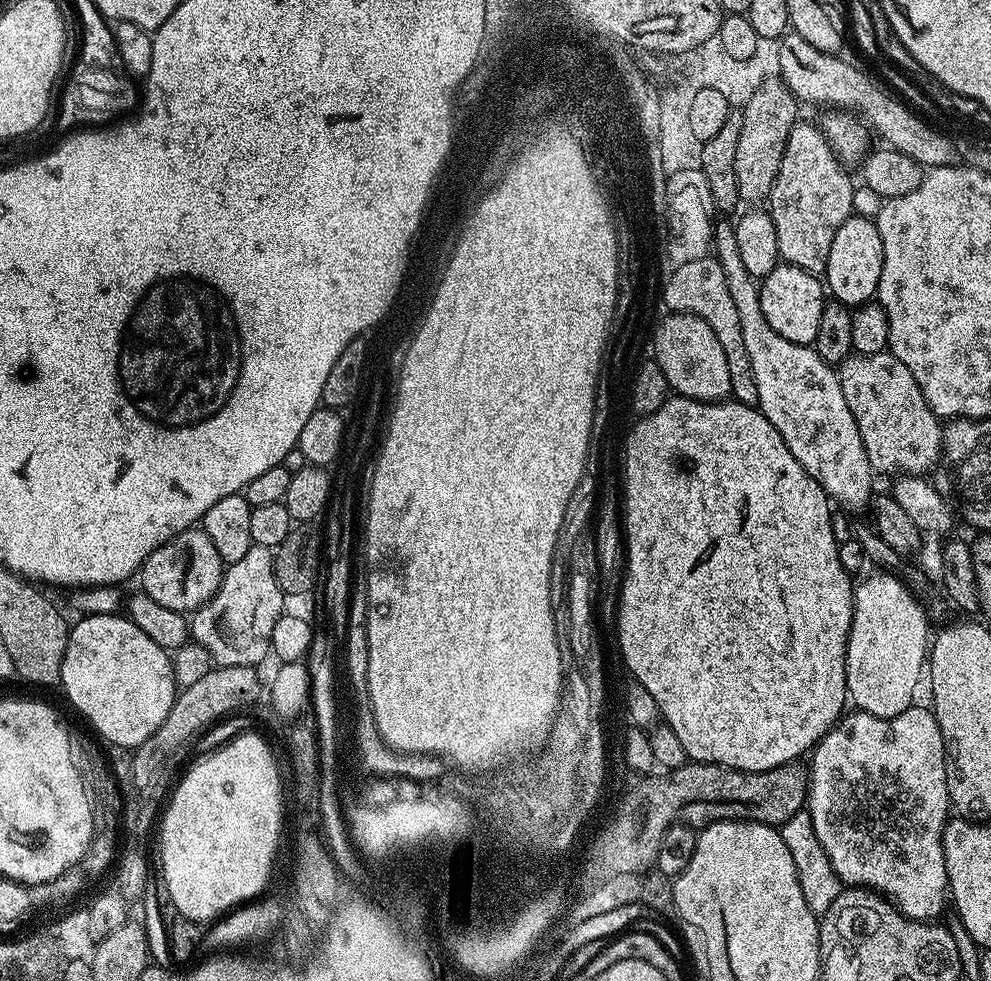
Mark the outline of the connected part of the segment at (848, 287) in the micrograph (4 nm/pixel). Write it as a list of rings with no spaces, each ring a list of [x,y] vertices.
[[[855,214],[849,216],[846,222],[842,222],[842,226],[838,226],[834,242],[830,242],[830,254],[823,271],[831,299],[849,306],[869,303],[877,295],[876,287],[882,278],[883,257],[882,234],[878,234],[875,219]]]

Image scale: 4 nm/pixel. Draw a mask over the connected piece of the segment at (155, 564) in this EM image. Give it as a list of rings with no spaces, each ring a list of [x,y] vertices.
[[[193,526],[167,540],[145,558],[138,573],[139,587],[154,598],[154,602],[166,606],[166,610],[191,614],[207,604],[220,588],[225,567],[224,559],[214,550],[214,542],[210,542],[199,527]]]

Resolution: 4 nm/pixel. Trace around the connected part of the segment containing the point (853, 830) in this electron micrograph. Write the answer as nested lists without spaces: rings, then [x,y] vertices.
[[[919,706],[907,708],[905,712],[889,720],[871,716],[869,712],[859,710],[852,710],[852,713],[849,711],[841,715],[840,719],[832,725],[832,729],[817,742],[815,748],[811,749],[812,768],[807,769],[806,813],[808,812],[809,818],[812,819],[812,832],[816,835],[817,842],[820,843],[819,851],[836,871],[836,877],[839,878],[841,885],[865,888],[885,897],[892,907],[898,909],[909,920],[932,922],[939,917],[936,915],[943,910],[944,900],[946,904],[950,896],[946,858],[944,857],[944,826],[950,819],[950,801],[948,798],[948,755],[944,753],[942,730],[936,721],[936,713],[927,707],[924,708],[919,708]]]

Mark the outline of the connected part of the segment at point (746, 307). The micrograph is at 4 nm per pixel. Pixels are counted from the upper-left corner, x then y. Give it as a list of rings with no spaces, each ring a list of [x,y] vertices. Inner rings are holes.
[[[735,252],[729,255],[729,260],[725,267],[727,286],[738,313],[742,342],[758,389],[757,407],[782,435],[799,464],[835,503],[840,503],[837,505],[851,511],[865,509],[871,501],[874,473],[866,458],[857,423],[846,404],[837,371],[811,345],[789,342],[770,326],[762,311],[759,285],[741,266]]]

